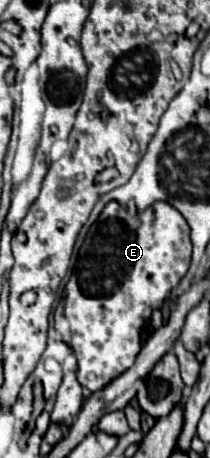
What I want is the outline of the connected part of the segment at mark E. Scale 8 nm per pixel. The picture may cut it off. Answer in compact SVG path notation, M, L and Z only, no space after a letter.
M111 200L97 222L89 228L79 252L79 262L65 286L65 298L55 308L55 330L63 336L79 362L77 380L89 392L101 390L113 378L123 374L141 350L141 330L149 324L151 312L161 308L169 292L187 274L191 262L191 230L185 218L169 202L159 200L153 206L137 212L133 218L125 206Z

